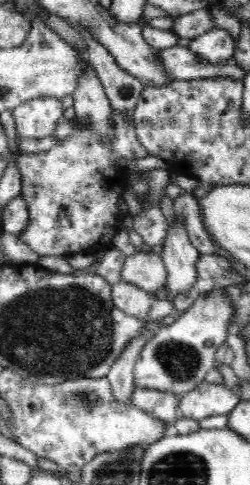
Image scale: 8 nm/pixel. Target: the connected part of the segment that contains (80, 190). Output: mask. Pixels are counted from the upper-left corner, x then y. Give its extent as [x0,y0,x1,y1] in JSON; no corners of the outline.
[16,111,149,256]

